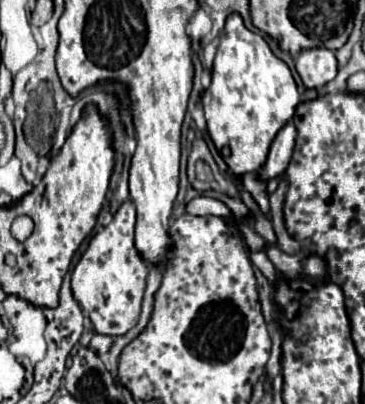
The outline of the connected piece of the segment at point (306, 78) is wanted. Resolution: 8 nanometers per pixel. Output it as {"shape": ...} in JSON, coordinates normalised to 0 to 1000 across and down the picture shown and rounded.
{"shape":[[[833,121],[811,146],[811,176],[844,220],[877,220],[921,191],[926,156],[904,121]]]}

